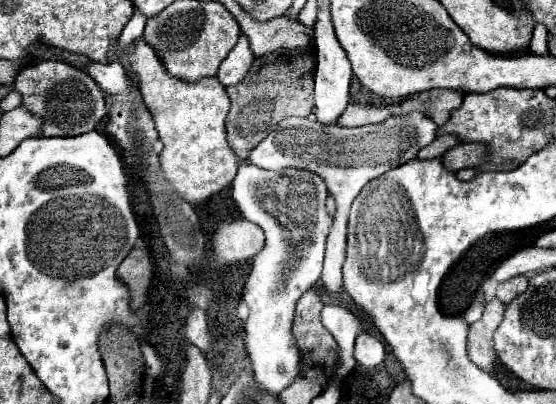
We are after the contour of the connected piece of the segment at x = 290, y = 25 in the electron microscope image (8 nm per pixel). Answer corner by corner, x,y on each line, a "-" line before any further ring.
251,16
251,26
241,26
241,32
249,38
255,56
265,56
279,48
309,48
313,44
313,30
287,16
257,22

